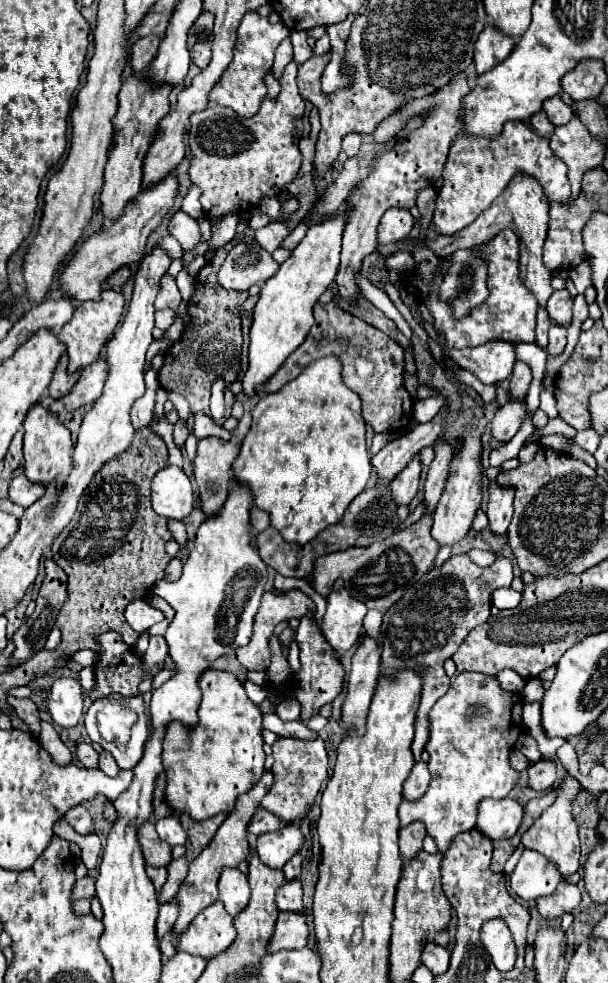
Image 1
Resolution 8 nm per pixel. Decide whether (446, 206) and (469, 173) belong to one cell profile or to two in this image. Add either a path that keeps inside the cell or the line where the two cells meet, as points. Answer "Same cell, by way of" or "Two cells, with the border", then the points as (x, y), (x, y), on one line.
Same cell, by way of (451, 212)

